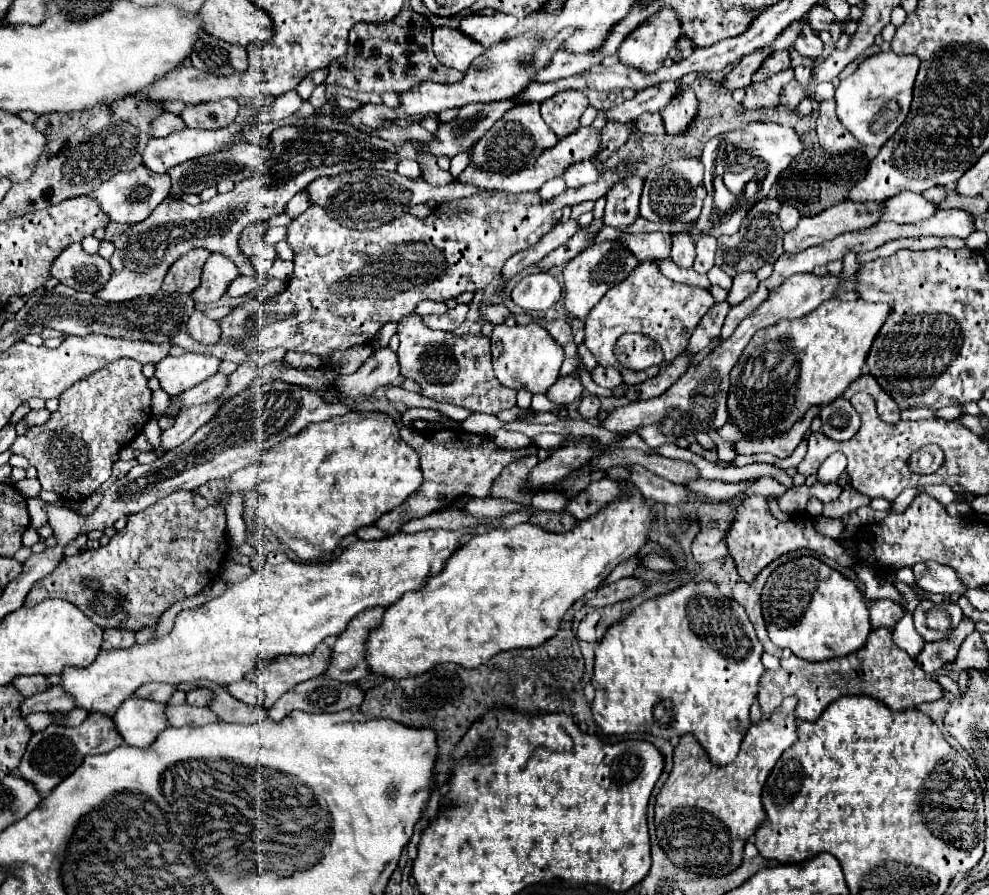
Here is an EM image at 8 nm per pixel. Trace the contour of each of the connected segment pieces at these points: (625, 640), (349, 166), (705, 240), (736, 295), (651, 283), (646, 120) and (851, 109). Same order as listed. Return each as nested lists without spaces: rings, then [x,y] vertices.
[[[688,582],[680,588],[674,588],[666,594],[660,594],[656,598],[642,602],[626,618],[622,618],[620,622],[612,624],[606,630],[604,638],[596,644],[596,664],[594,664],[594,676],[592,676],[592,686],[596,690],[596,696],[592,700],[592,716],[604,734],[652,732],[652,734],[668,738],[668,740],[678,738],[682,734],[694,734],[714,764],[730,764],[736,758],[736,754],[740,750],[740,742],[752,724],[748,710],[750,710],[754,696],[758,692],[758,680],[764,674],[764,666],[760,662],[760,656],[762,656],[762,644],[754,632],[754,626],[744,610],[744,606],[732,598],[722,596],[722,592],[718,590],[718,586],[714,582]]]
[[[330,104],[314,112],[312,124],[314,126],[282,126],[274,130],[270,134],[272,156],[266,160],[262,170],[256,170],[250,178],[238,182],[232,192],[216,194],[212,200],[200,202],[198,206],[166,198],[146,220],[132,224],[130,230],[114,242],[116,252],[110,258],[114,272],[110,282],[96,296],[106,302],[126,302],[140,294],[154,294],[160,290],[160,284],[172,262],[176,262],[180,254],[186,254],[194,248],[220,252],[232,258],[244,276],[252,276],[254,266],[240,254],[238,248],[238,236],[246,226],[260,218],[268,220],[270,216],[282,214],[290,198],[304,190],[304,186],[308,186],[318,176],[334,176],[358,168],[394,170],[400,158],[416,160],[416,152],[410,142],[406,142],[402,148],[378,136],[366,136],[356,128],[336,120],[332,116]]]
[[[700,234],[696,240],[696,260],[692,268],[698,274],[706,274],[714,264],[714,252],[716,252],[716,238],[710,234]]]
[[[754,272],[736,274],[736,276],[734,276],[734,284],[732,284],[730,292],[728,292],[726,302],[728,302],[730,306],[740,304],[744,298],[748,298],[748,296],[756,290],[756,286],[758,286],[758,278],[756,278]]]
[[[644,260],[624,282],[612,286],[612,290],[608,290],[608,294],[588,312],[588,318],[584,320],[586,324],[584,344],[594,354],[598,364],[616,368],[622,374],[624,384],[634,386],[656,376],[658,366],[650,366],[648,370],[640,370],[640,372],[624,368],[612,354],[614,342],[626,332],[638,332],[638,334],[650,336],[654,342],[660,344],[664,358],[668,362],[688,346],[688,340],[692,336],[692,330],[696,328],[696,322],[700,322],[700,318],[712,304],[714,304],[714,298],[708,290],[688,286],[688,284],[678,284],[666,278],[656,268],[654,260]]]
[[[646,112],[638,116],[636,126],[646,134],[664,134],[664,122],[658,112]]]
[[[878,52],[860,62],[854,74],[840,80],[836,88],[836,114],[844,128],[854,134],[862,146],[880,148],[904,122],[920,60],[916,56],[898,56],[894,52]]]

